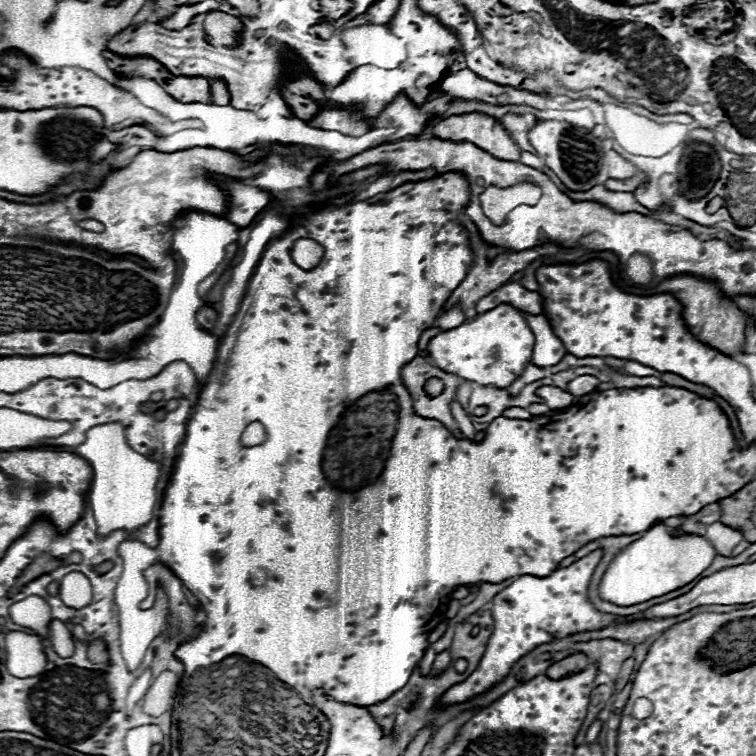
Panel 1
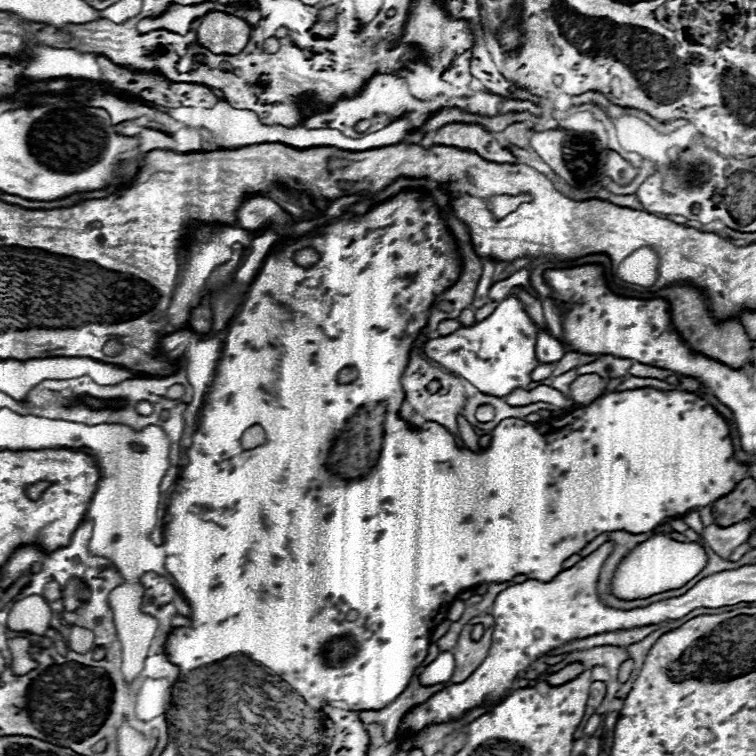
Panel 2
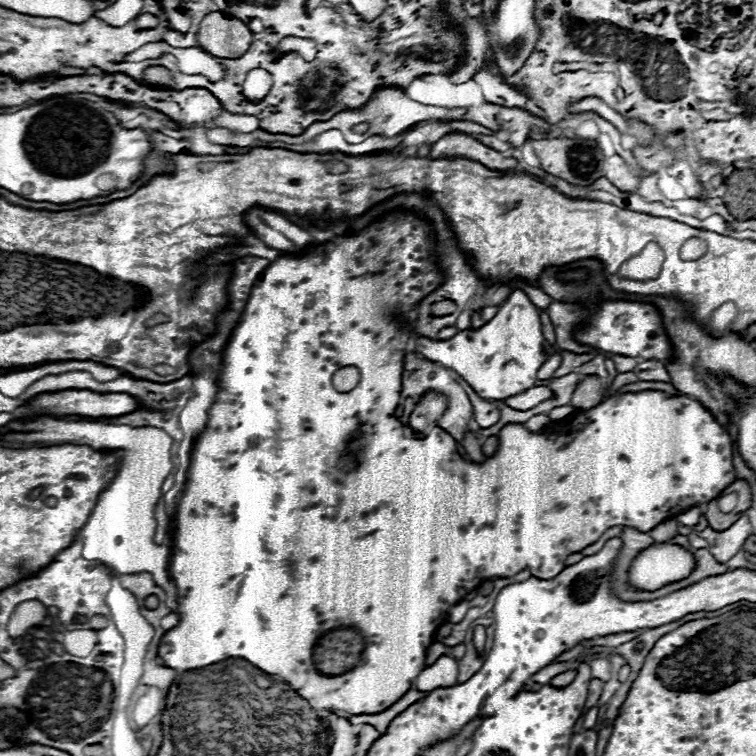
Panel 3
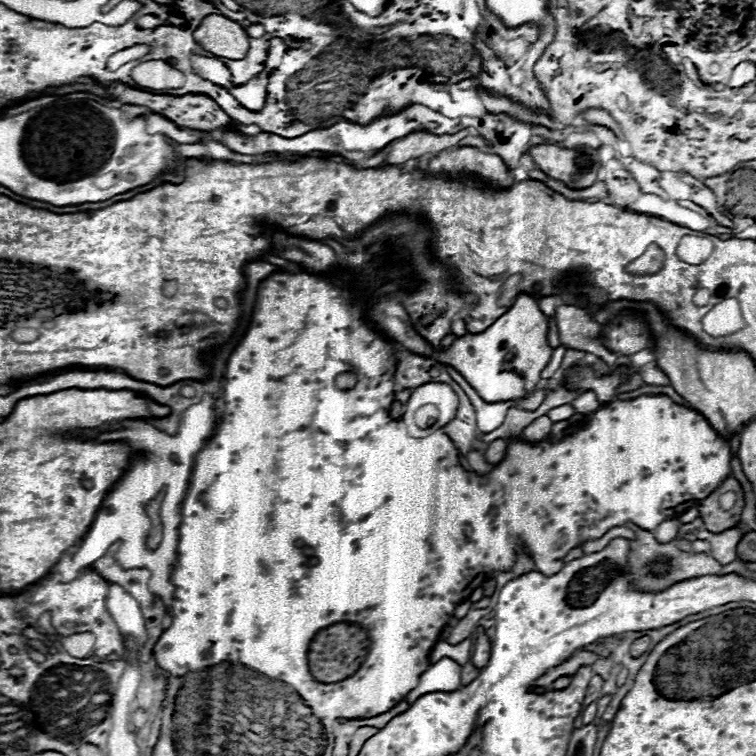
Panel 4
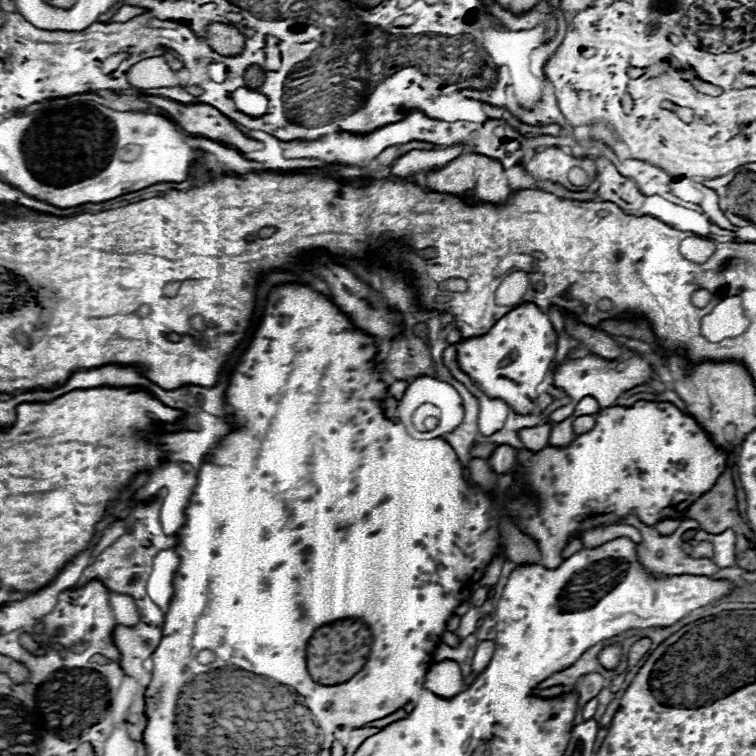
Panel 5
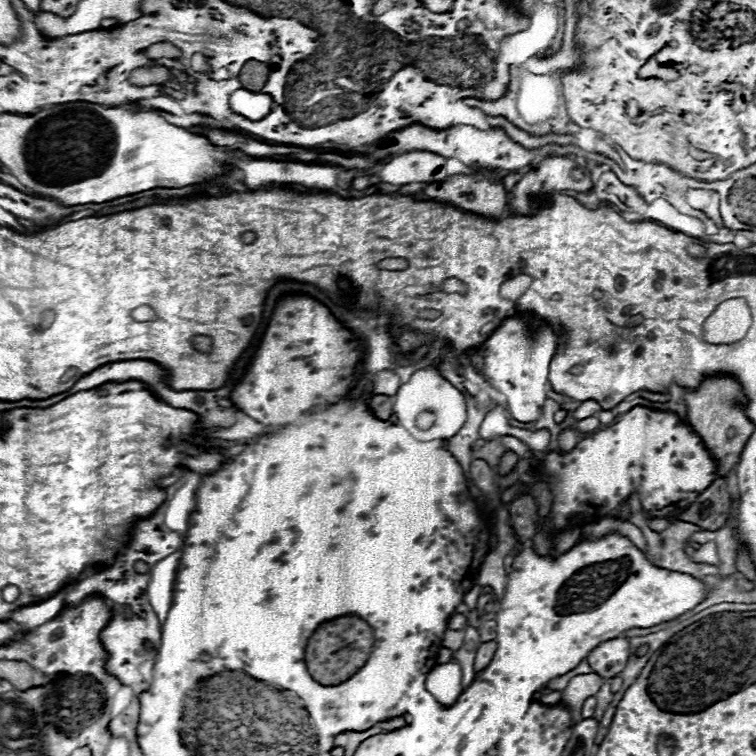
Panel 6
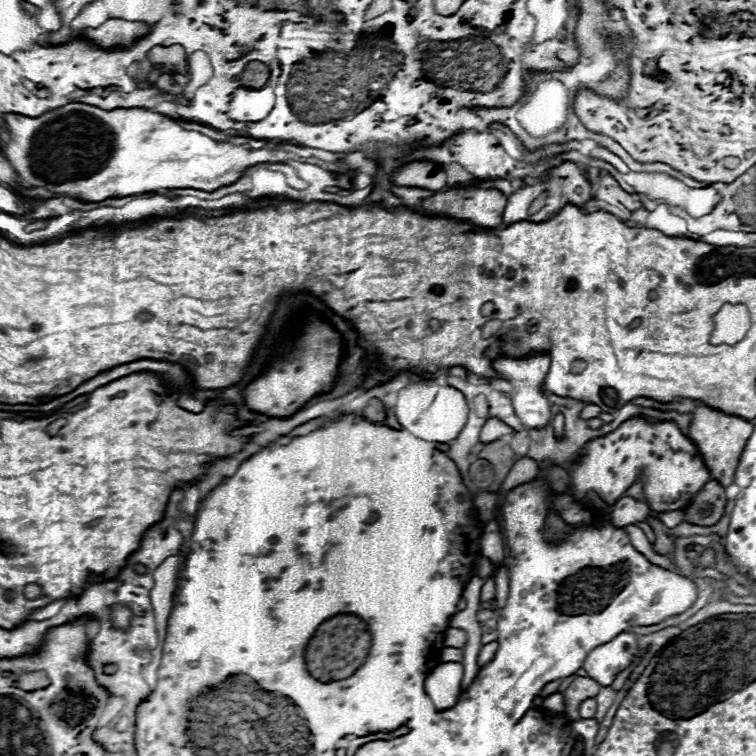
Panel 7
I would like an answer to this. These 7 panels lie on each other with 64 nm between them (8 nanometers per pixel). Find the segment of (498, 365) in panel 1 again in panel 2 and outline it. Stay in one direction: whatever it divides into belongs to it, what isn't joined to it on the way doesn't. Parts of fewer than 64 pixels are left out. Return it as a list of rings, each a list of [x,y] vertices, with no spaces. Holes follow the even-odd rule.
[[[508,296],[486,320],[468,328],[458,328],[448,336],[426,340],[422,350],[430,360],[438,362],[440,368],[462,376],[482,394],[502,398],[532,382],[530,374],[540,364],[536,358],[536,340],[538,326],[528,316],[522,302],[516,296]]]

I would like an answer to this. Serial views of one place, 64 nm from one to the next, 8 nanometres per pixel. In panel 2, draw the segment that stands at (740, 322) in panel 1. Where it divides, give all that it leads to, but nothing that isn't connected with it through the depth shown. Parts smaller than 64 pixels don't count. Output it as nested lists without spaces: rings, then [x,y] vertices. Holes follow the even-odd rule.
[[[678,284],[676,288],[664,288],[658,292],[658,298],[664,298],[670,304],[672,324],[680,338],[690,346],[694,354],[702,354],[706,358],[712,358],[716,362],[722,362],[730,368],[744,368],[748,362],[752,362],[752,340],[744,332],[744,326],[740,320],[726,320],[722,324],[716,324],[710,312],[706,310],[704,296],[698,292],[692,292],[692,288],[684,288],[684,284]]]

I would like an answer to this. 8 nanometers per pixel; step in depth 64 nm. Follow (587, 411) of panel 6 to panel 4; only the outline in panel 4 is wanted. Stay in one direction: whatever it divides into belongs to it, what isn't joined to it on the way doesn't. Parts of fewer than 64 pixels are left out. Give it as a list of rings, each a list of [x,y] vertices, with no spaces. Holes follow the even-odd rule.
[[[582,392],[572,400],[572,406],[578,414],[592,414],[594,410],[600,408],[600,402],[596,400],[596,396],[592,392]]]

